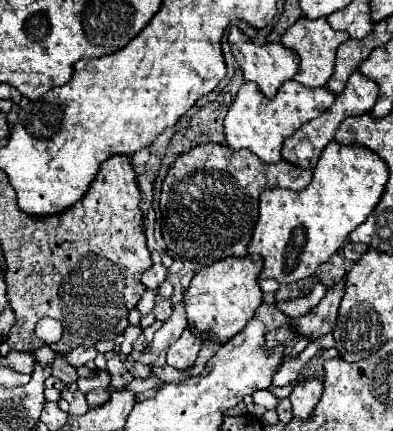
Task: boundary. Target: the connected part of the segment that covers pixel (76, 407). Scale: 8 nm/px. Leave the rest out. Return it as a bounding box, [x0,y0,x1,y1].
[61,389,89,415]

